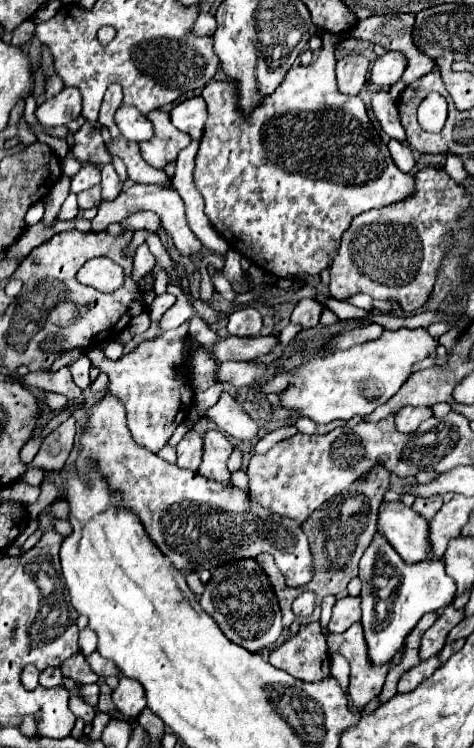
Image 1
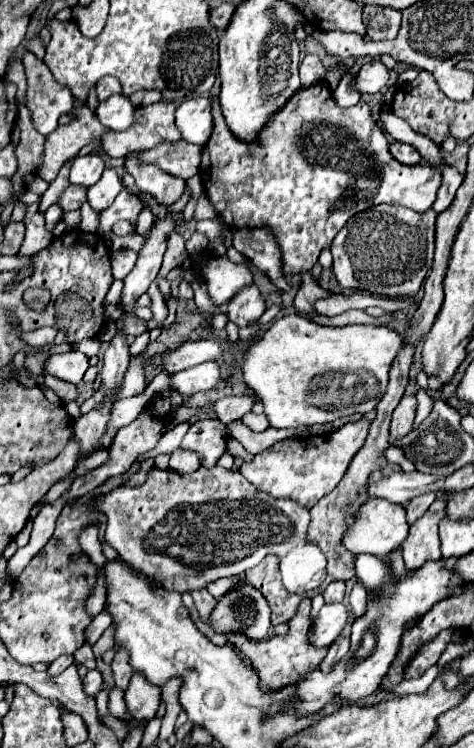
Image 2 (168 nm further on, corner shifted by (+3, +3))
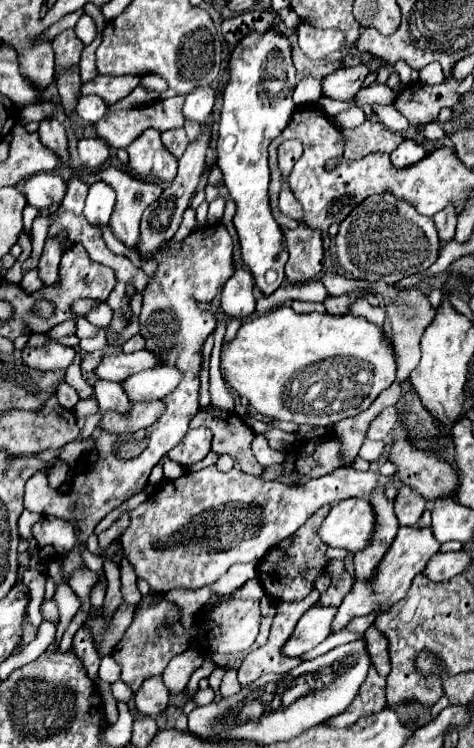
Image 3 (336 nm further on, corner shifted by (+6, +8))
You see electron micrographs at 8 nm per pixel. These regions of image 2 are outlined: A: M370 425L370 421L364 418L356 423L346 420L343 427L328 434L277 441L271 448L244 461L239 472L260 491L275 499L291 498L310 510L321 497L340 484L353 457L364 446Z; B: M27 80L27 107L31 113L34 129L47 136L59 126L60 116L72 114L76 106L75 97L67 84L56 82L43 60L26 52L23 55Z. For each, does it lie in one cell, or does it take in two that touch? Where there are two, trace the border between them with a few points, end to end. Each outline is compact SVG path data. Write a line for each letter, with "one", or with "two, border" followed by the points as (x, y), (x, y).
A: one
B: one

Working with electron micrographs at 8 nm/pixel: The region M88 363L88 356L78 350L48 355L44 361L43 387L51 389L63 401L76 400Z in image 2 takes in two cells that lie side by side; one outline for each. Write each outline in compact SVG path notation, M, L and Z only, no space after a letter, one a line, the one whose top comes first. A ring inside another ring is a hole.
M70 350L68 353L48 355L44 361L44 375L52 375L57 379L72 383L80 387L82 377L89 367L88 356L80 351Z
M48 374L43 375L43 378L43 387L51 389L61 400L76 400L79 394L79 387L77 387L77 385L67 383L66 381L57 379L56 377Z

